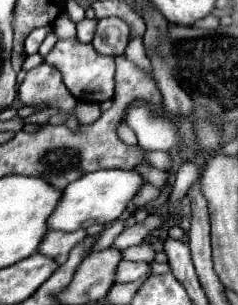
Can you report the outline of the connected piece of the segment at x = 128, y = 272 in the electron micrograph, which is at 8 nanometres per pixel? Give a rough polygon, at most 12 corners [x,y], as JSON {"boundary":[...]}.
{"boundary":[[121,261],[115,283],[149,275],[149,263]]}

